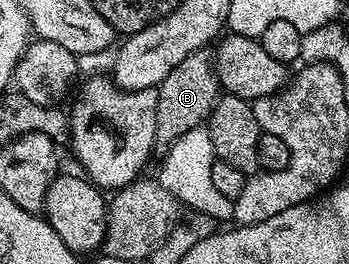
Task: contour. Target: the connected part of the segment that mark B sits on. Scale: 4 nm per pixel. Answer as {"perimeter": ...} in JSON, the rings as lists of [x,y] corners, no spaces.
{"perimeter":[[[207,49],[194,52],[166,76],[158,87],[156,99],[156,146],[167,148],[174,144],[178,136],[190,132],[194,128],[204,126],[208,117],[212,115],[212,109],[216,99],[221,97],[222,87],[220,79],[216,77],[214,58]]]}

